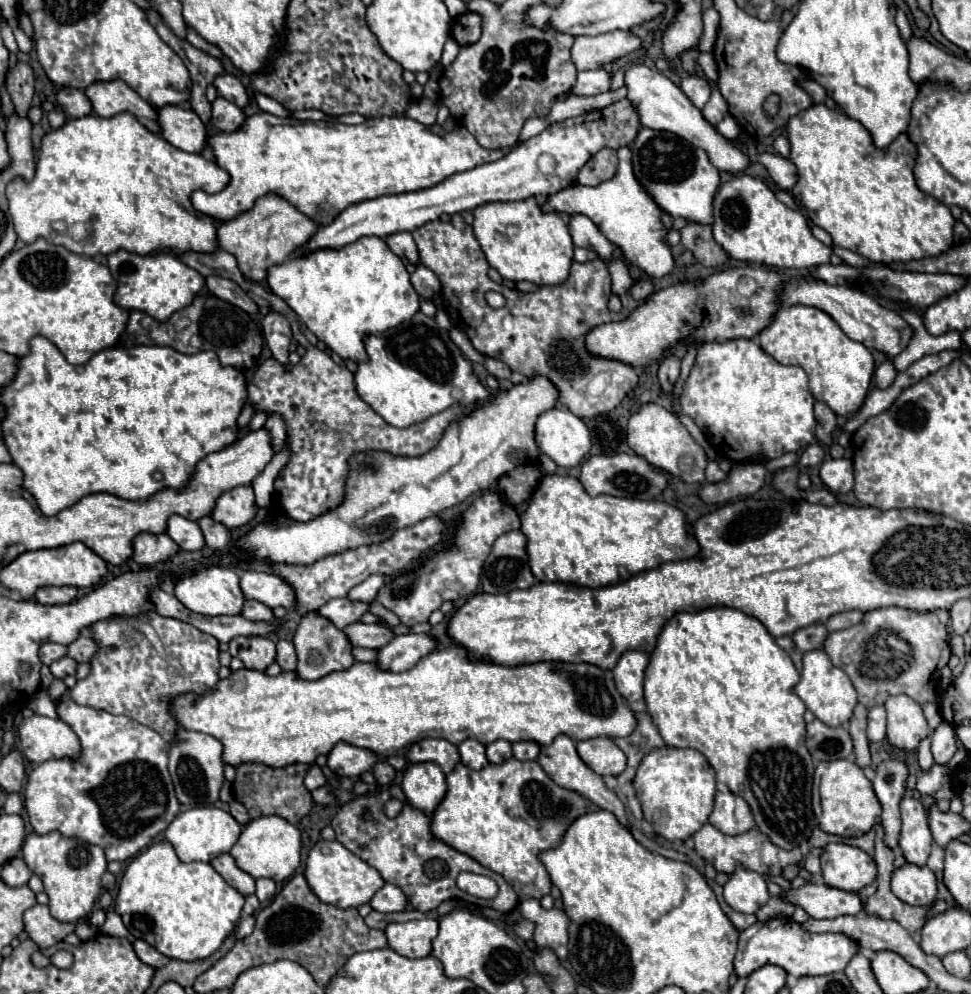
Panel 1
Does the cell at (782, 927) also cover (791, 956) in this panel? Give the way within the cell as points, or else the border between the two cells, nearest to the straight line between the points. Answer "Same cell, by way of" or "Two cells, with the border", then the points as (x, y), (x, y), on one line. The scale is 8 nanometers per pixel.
Same cell, by way of (791, 942)

